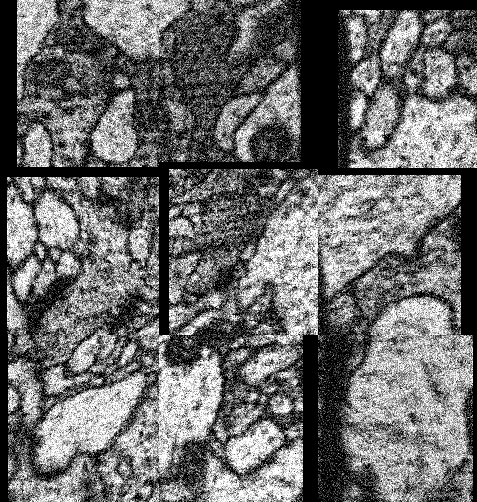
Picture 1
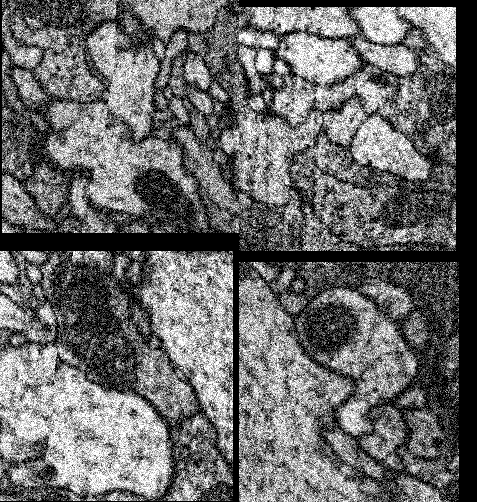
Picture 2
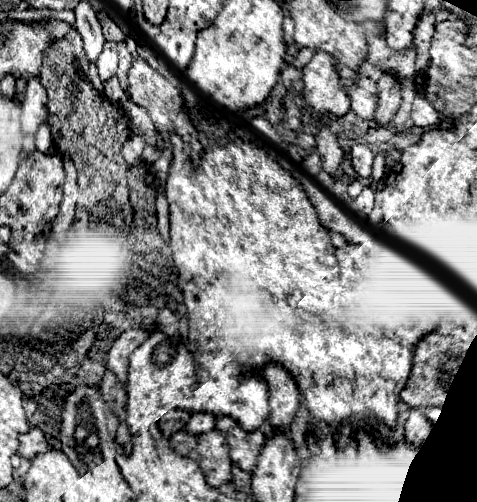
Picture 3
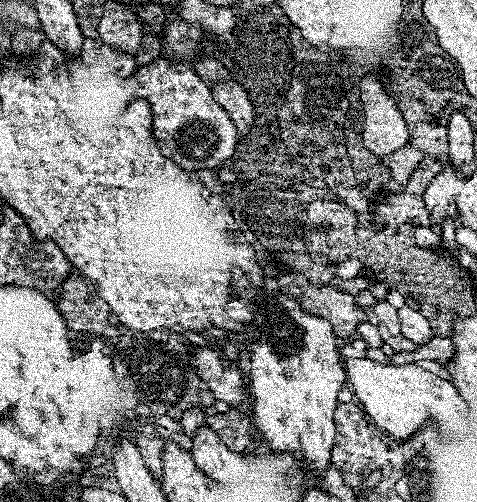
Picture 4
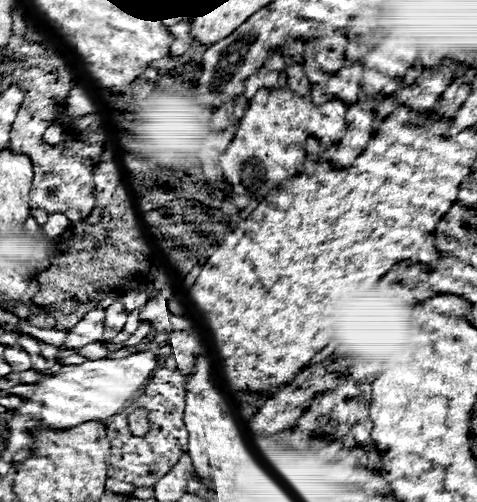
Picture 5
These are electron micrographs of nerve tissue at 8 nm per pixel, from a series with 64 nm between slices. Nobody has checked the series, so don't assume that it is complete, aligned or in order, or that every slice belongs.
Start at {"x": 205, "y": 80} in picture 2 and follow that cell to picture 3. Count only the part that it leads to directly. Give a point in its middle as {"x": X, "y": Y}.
{"x": 88, "y": 26}

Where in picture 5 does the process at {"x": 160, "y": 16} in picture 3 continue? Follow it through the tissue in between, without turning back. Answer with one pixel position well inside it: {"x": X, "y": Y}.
{"x": 137, "y": 419}

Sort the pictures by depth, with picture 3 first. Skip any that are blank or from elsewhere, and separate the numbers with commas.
3, 5, 1, 4, 2

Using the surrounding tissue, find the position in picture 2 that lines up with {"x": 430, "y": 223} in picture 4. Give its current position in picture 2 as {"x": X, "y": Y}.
{"x": 267, "y": 98}

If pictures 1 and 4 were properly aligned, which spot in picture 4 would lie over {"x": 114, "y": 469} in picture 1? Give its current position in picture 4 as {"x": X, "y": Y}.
{"x": 390, "y": 465}

